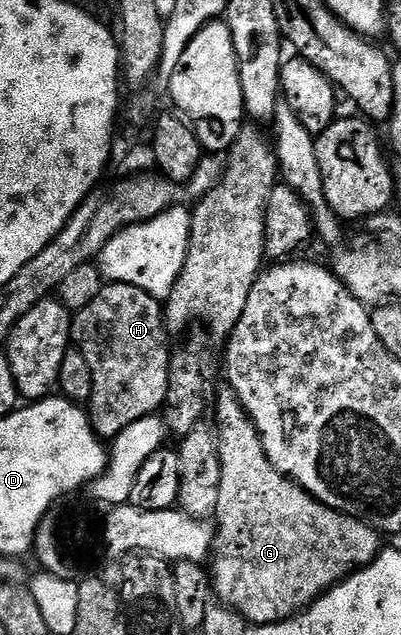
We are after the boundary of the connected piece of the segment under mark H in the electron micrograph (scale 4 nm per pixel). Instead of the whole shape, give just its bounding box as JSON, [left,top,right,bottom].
[71,283,173,442]

